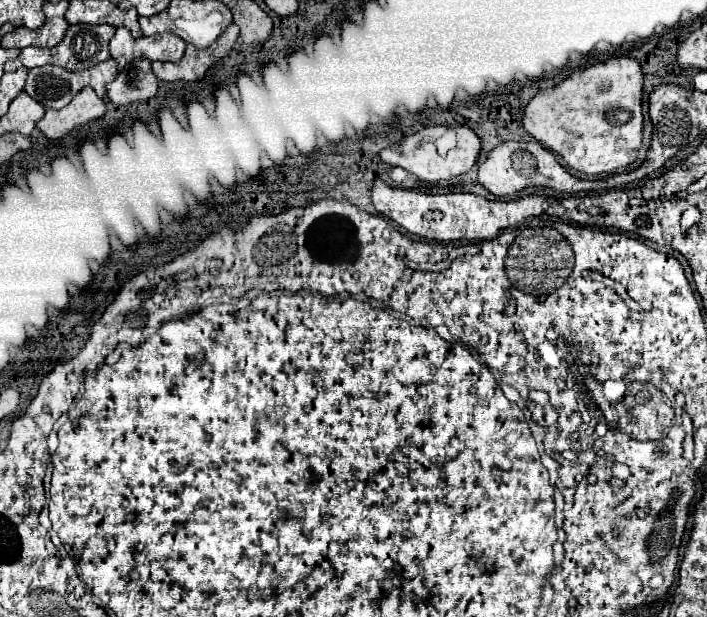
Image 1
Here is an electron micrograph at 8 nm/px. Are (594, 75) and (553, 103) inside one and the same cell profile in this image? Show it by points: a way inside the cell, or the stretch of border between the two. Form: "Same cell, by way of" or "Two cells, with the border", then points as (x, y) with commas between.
Same cell, by way of (576, 92)

